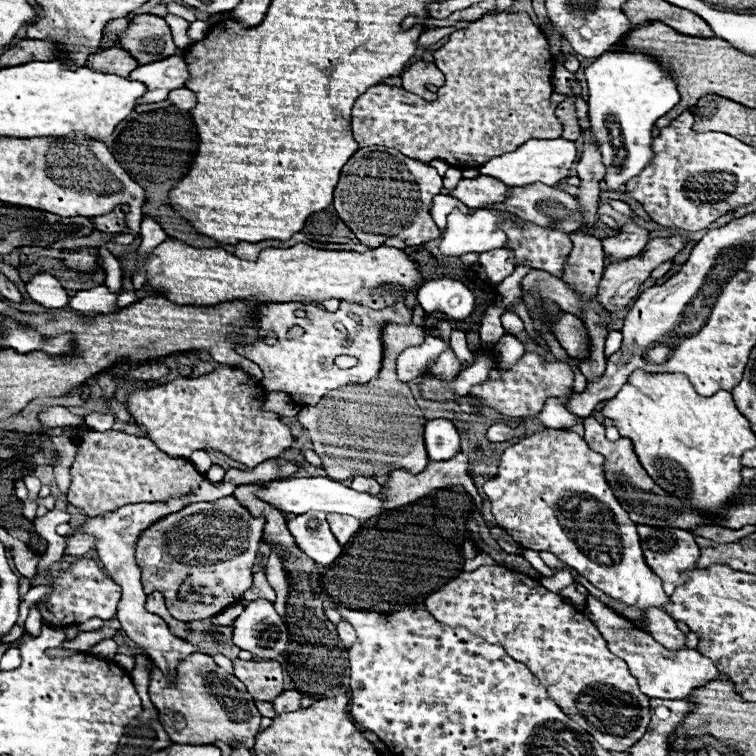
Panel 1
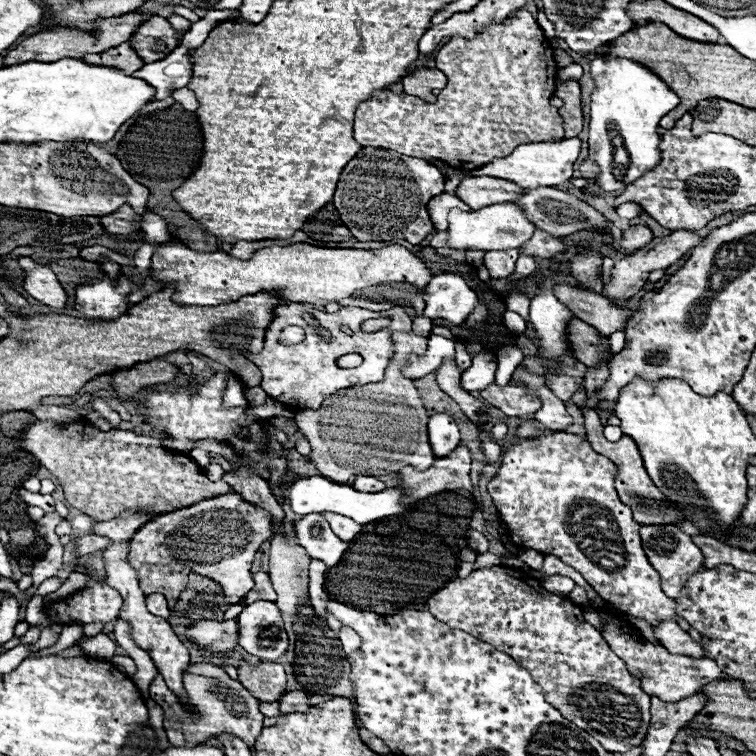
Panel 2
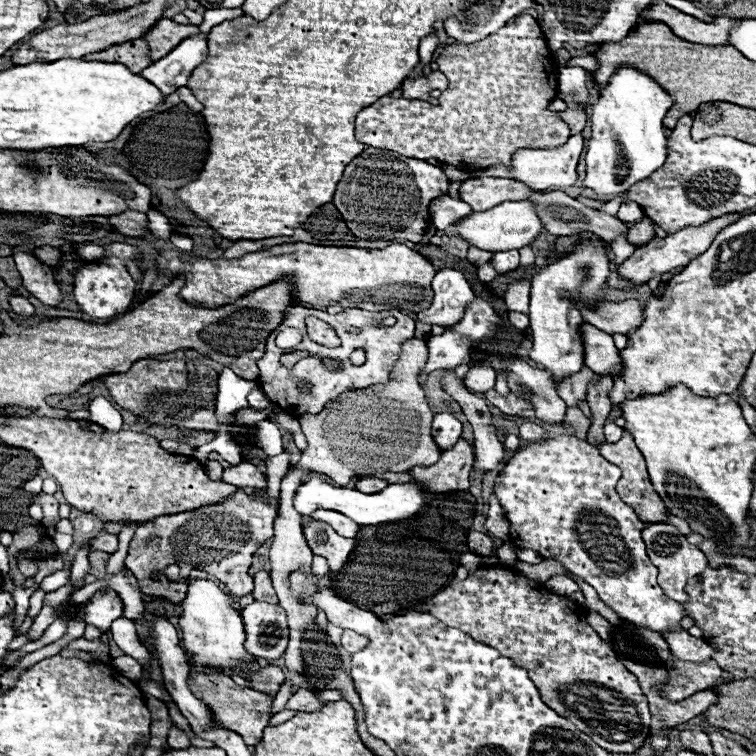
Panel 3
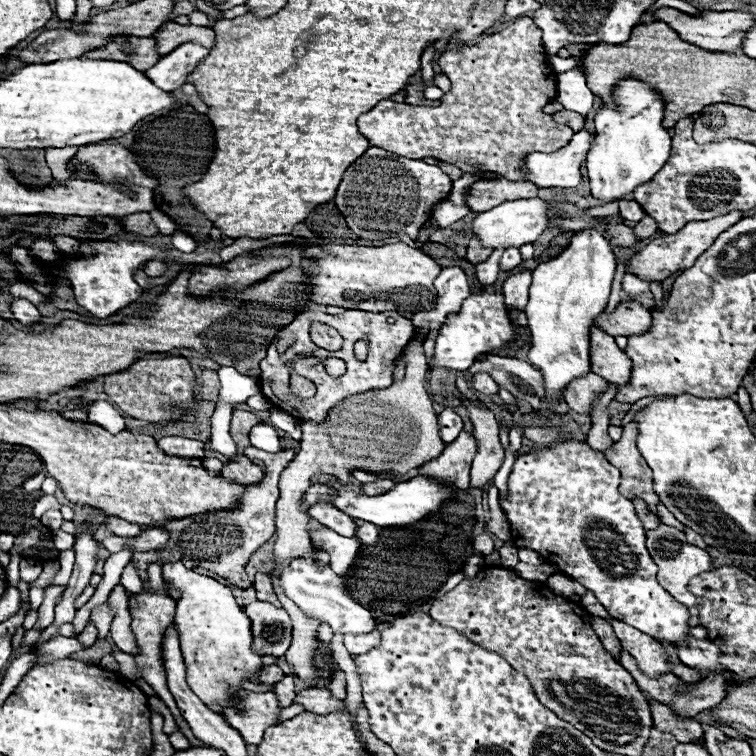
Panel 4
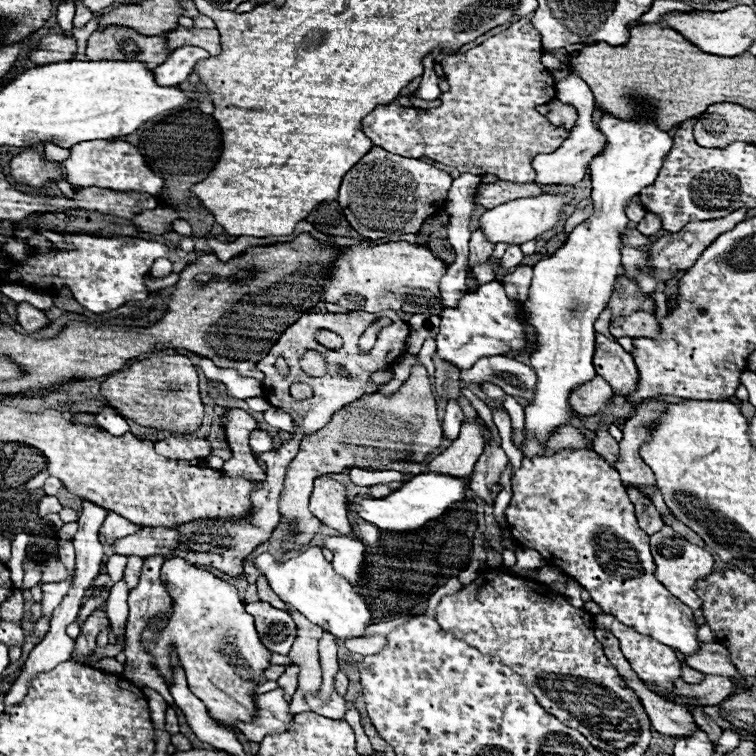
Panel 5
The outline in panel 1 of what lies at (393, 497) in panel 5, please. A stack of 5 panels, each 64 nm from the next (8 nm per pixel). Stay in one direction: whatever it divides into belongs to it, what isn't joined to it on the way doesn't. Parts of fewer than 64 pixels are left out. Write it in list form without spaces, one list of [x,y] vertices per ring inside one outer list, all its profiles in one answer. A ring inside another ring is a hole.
[[[314,476],[314,478],[284,478],[284,480],[272,480],[268,484],[264,484],[264,488],[260,492],[256,492],[256,496],[262,502],[272,504],[274,508],[278,508],[284,514],[302,514],[308,510],[318,510],[318,512],[336,512],[336,514],[350,514],[354,518],[358,518],[360,522],[378,516],[384,512],[382,508],[382,500],[378,496],[372,494],[364,494],[364,492],[356,492],[340,482],[334,482],[330,478],[322,478],[322,476]]]

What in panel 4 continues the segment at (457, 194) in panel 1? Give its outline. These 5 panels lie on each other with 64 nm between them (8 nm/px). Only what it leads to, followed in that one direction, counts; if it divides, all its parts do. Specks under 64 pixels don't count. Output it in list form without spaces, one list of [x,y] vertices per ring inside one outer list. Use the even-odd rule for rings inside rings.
[[[506,178],[496,180],[478,180],[470,184],[466,202],[472,212],[486,212],[506,200],[520,200],[520,198],[536,198],[538,188],[528,182],[512,182]]]

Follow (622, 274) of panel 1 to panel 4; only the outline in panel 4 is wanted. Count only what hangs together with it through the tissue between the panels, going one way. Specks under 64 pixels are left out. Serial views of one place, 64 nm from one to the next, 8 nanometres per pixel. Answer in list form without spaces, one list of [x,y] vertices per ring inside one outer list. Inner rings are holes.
[[[732,210],[726,216],[718,216],[718,218],[712,218],[712,220],[706,220],[706,222],[688,222],[676,234],[666,234],[666,236],[654,238],[648,246],[644,246],[640,252],[636,252],[632,256],[632,260],[628,262],[628,272],[638,276],[640,280],[664,280],[670,274],[674,274],[676,270],[690,268],[696,262],[696,258],[710,248],[712,240],[716,240],[716,236],[720,232],[724,232],[724,228],[730,228],[740,218],[742,218],[742,212],[740,210]]]

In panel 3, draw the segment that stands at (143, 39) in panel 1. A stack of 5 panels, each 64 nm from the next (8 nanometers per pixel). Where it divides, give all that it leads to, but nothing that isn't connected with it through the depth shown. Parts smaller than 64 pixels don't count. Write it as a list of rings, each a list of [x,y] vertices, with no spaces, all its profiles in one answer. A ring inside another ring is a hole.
[[[160,18],[156,22],[154,28],[150,28],[142,38],[148,40],[148,56],[152,56],[150,60],[160,60],[160,56],[166,56],[168,52],[172,52],[172,48],[176,48],[176,44],[180,44],[180,40],[184,40],[184,36],[192,36],[196,34],[198,28],[188,24],[188,26],[180,26],[168,18]]]

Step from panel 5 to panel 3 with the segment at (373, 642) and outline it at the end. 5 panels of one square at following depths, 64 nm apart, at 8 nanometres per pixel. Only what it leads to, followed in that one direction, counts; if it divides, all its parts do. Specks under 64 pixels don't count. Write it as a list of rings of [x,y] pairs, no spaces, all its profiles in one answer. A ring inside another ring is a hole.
[[[344,630],[344,634],[342,634],[342,646],[344,646],[350,654],[362,650],[366,644],[368,644],[368,638],[364,638],[364,636],[360,636],[360,634],[352,632],[352,630]]]

